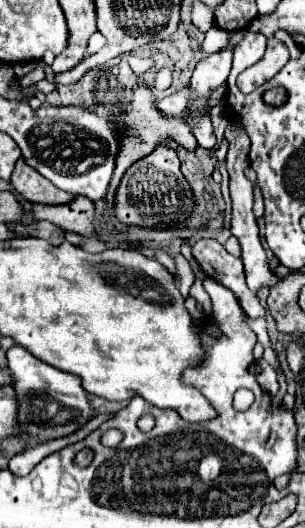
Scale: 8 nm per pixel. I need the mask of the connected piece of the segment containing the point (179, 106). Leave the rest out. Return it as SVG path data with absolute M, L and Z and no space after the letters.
M183 87L183 91L177 91L175 95L169 95L169 97L163 97L161 101L157 101L157 107L165 113L165 115L175 115L179 117L185 109L187 109L187 103L191 99L191 87Z

